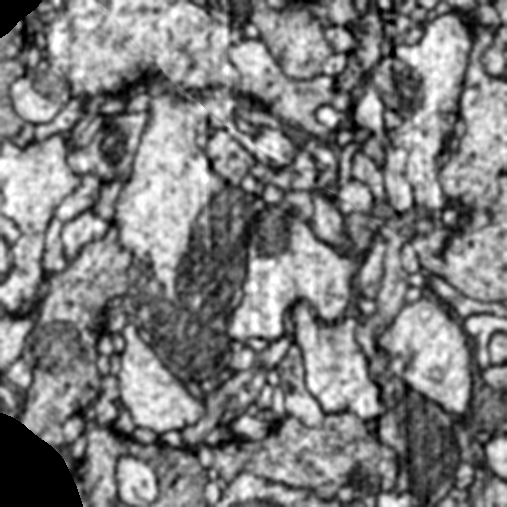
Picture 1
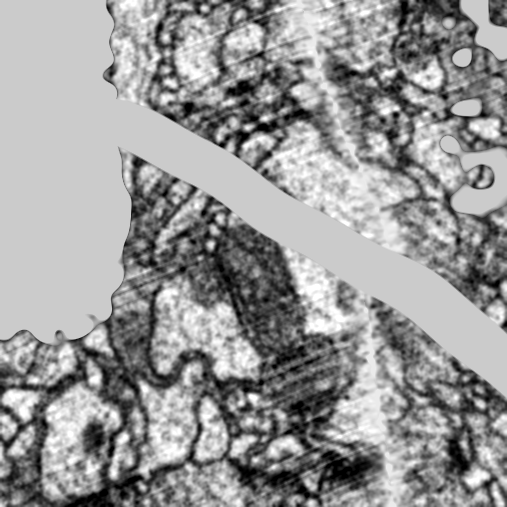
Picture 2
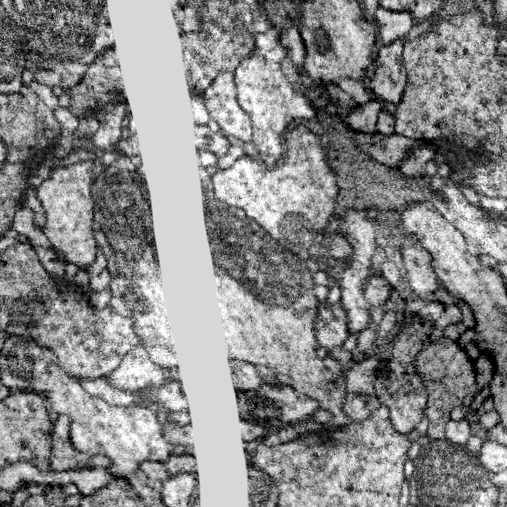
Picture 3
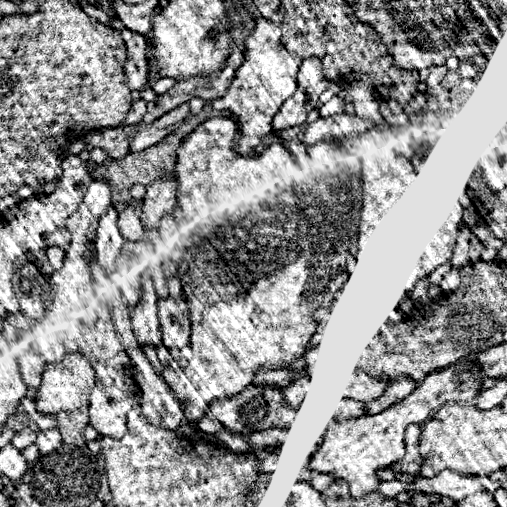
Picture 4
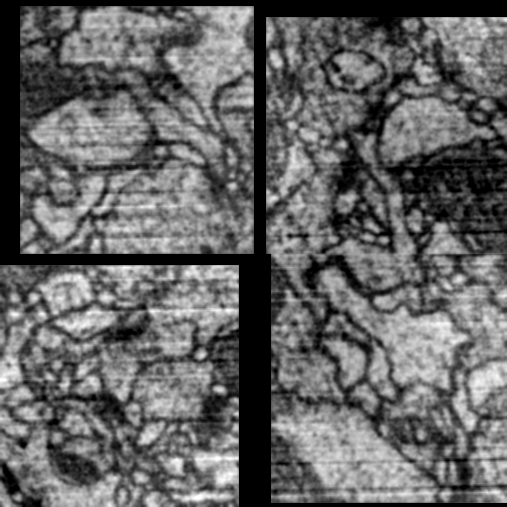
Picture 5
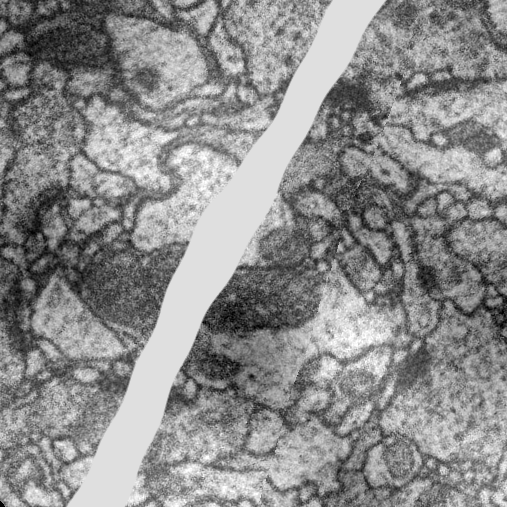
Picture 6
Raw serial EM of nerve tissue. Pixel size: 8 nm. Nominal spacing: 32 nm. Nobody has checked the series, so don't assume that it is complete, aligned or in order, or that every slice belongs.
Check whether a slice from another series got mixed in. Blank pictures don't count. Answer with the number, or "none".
none

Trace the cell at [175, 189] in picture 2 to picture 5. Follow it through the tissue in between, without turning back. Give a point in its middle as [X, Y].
[47, 337]

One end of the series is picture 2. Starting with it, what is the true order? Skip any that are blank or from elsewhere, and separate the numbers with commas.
2, 3, 6, 4, 1, 5

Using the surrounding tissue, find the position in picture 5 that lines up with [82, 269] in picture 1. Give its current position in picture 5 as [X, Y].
[317, 351]

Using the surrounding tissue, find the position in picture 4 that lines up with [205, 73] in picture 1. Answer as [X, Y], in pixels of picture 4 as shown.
[152, 436]

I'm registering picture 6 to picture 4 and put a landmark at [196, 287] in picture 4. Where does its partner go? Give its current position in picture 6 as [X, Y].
[312, 294]

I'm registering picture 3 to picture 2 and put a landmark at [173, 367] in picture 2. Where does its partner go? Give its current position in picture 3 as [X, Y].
[287, 142]

